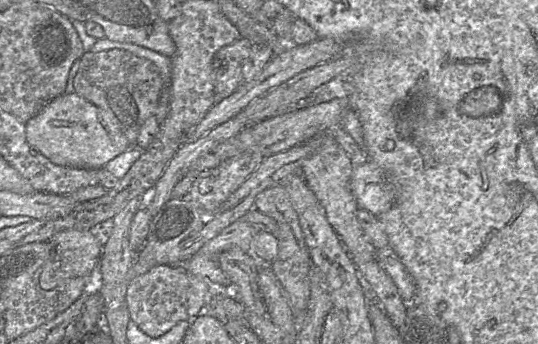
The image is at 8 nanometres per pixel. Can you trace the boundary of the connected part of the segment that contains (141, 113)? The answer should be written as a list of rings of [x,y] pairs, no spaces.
[[[122,49],[85,51],[74,78],[74,92],[104,110],[111,110],[131,146],[137,145],[144,122],[156,114],[162,87],[159,70],[151,61]]]

